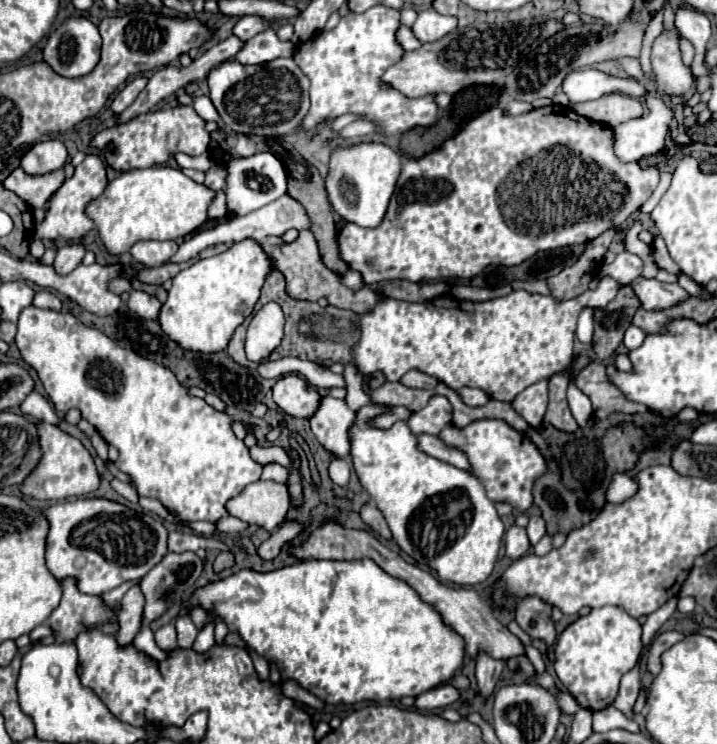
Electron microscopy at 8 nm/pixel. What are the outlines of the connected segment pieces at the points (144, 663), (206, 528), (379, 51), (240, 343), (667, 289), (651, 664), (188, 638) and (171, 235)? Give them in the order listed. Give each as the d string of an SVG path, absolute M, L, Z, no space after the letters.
M102 631L80 633L76 637L76 647L78 647L78 661L82 665L82 677L80 677L82 685L90 687L114 717L118 717L128 725L142 727L144 705L148 695L164 685L156 661L152 661L146 653L136 651L132 645L118 647L116 639Z
M208 521L188 523L188 527L190 527L194 533L200 533L200 535L204 535L204 537L212 537L212 535L216 535L216 525L214 525L214 523L208 523Z
M374 5L364 13L350 11L332 31L320 31L316 37L296 45L294 61L310 79L310 111L300 123L306 137L314 137L318 125L346 113L376 123L384 137L402 135L414 127L432 127L438 121L434 95L412 99L382 81L382 73L404 55L402 45L396 41L398 27L400 11Z
M242 323L242 325L234 331L234 335L232 335L230 343L228 343L226 353L228 353L238 365L246 365L246 367L250 367L250 369L256 369L258 365L252 363L252 361L248 361L246 355L244 355L244 335L246 335L246 331L244 331L244 323Z
M638 277L630 283L644 309L670 309L688 299L688 293L678 283L660 283L656 279Z
M666 631L666 633L658 633L648 649L648 671L650 673L658 673L660 671L660 655L670 649L674 643L682 641L684 635L678 633L678 631Z
M180 615L176 619L176 631L178 631L178 645L182 649L190 649L194 639L196 639L196 635L198 635L198 629L194 627L190 615Z
M158 165L148 169L132 169L112 179L102 197L86 207L86 215L94 221L100 241L110 255L126 253L136 241L182 239L206 221L206 209L214 199L214 191L194 183L180 169Z

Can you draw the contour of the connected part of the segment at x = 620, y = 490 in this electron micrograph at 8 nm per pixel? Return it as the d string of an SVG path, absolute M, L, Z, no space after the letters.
M618 473L614 475L610 489L606 491L606 499L608 503L622 503L628 501L636 491L638 491L638 483L634 481L634 477L626 473Z

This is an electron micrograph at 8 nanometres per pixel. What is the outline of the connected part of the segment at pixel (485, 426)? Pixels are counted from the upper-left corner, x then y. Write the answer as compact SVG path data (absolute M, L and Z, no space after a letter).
M486 419L486 421L474 421L474 425L466 425L466 429L458 429L456 425L446 425L442 433L438 435L448 447L462 451L474 475L484 485L486 495L490 501L506 501L518 511L528 511L534 505L532 487L538 477L542 477L548 471L548 461L540 453L540 449L526 437L526 433L518 433L506 421L498 419Z

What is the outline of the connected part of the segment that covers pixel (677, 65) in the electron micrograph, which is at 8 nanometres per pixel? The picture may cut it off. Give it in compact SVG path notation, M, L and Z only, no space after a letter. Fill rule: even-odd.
M678 31L662 33L652 45L652 73L658 77L658 95L684 95L694 87L694 75L684 67L678 47Z

